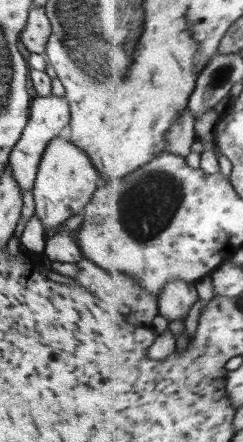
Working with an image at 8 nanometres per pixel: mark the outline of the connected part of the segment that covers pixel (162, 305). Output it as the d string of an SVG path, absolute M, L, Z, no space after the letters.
M175 280L169 283L157 298L161 316L169 318L170 321L184 321L191 307L199 301L199 293L195 282Z

